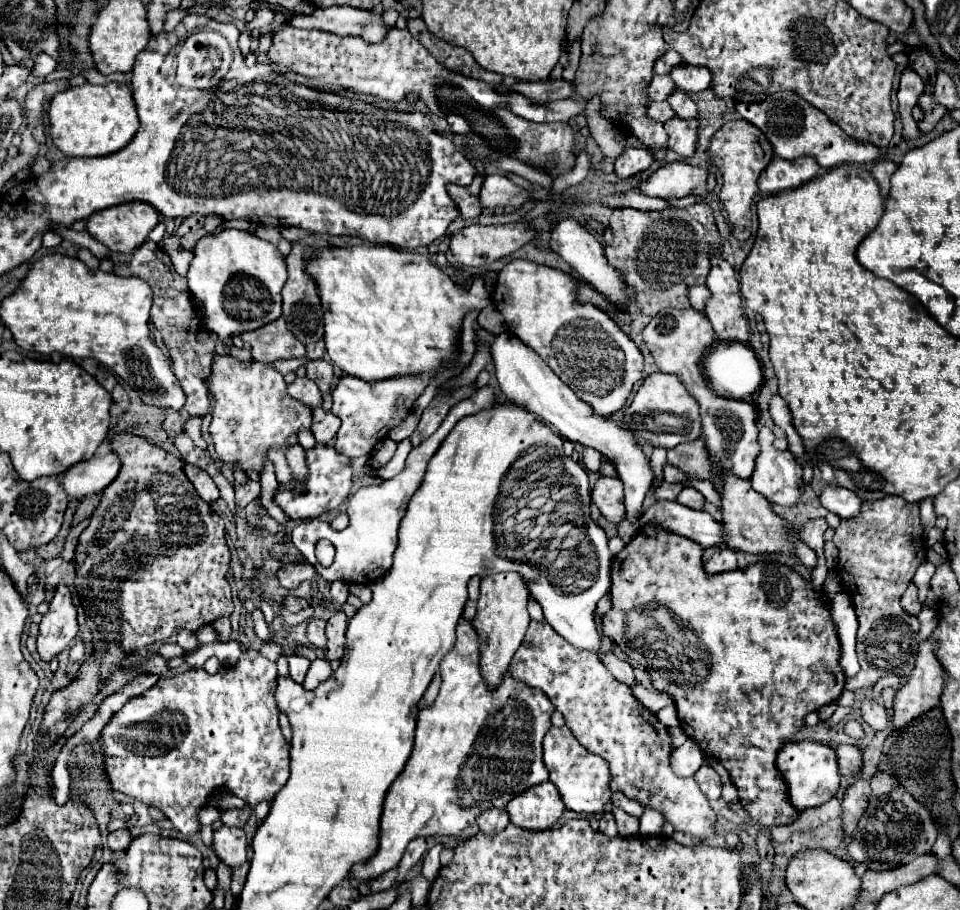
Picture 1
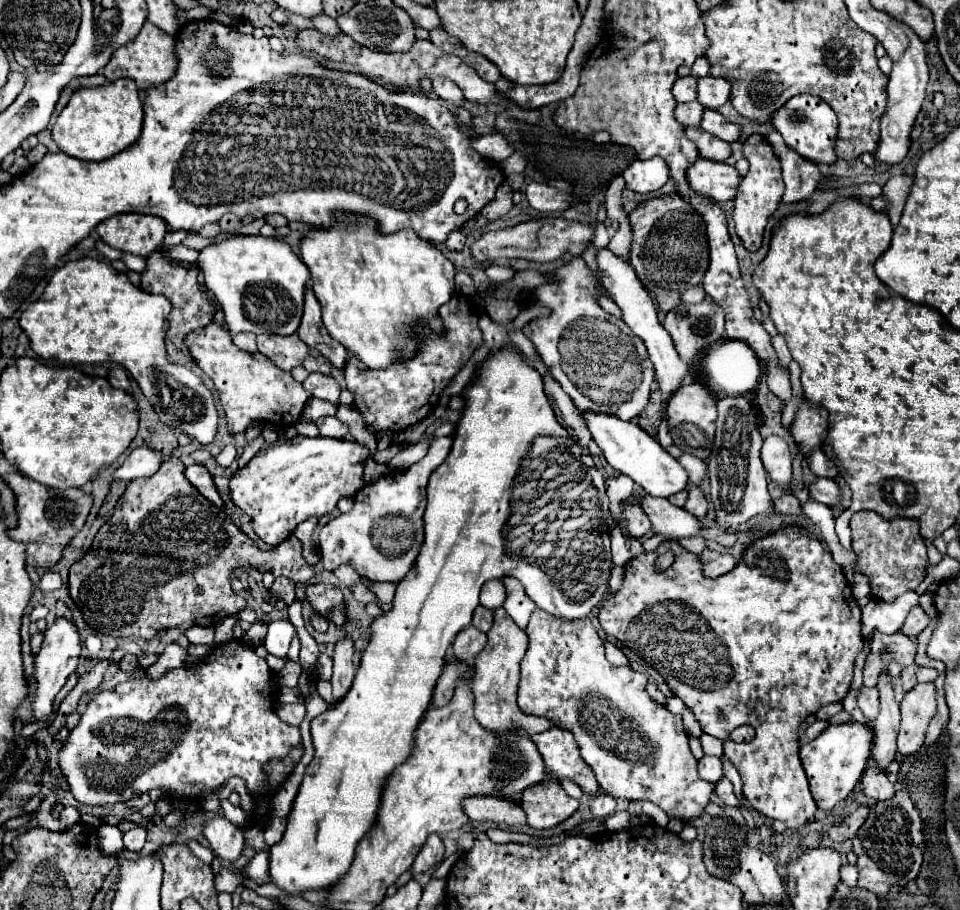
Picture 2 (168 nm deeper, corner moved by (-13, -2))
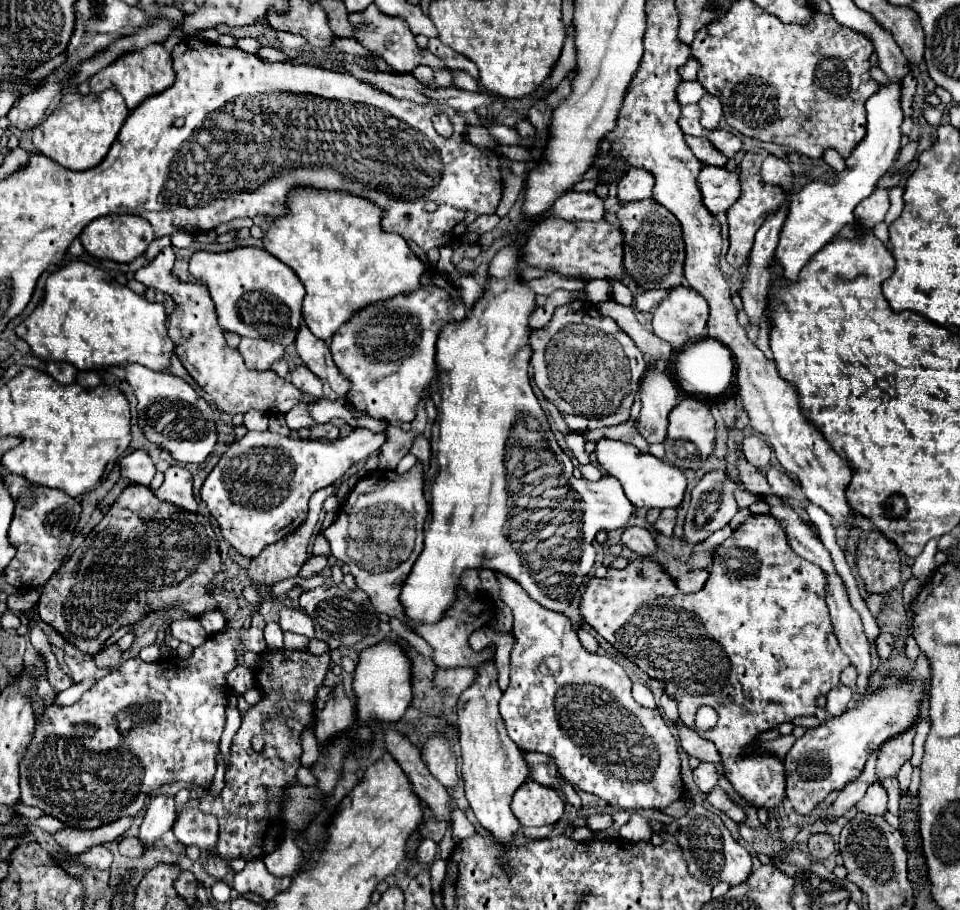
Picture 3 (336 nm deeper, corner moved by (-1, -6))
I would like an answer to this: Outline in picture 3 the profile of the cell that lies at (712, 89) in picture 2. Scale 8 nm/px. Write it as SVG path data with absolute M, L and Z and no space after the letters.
M702 96L702 100L698 102L702 114L700 114L700 122L704 126L704 130L714 130L718 126L718 120L722 116L722 106L720 106L720 100L716 96Z

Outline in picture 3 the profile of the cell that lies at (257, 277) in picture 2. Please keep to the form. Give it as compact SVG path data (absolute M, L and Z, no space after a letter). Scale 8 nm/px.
M248 246L226 252L198 250L190 258L190 274L204 280L216 304L218 322L226 332L248 338L266 338L290 346L302 320L304 286L298 276L264 248Z

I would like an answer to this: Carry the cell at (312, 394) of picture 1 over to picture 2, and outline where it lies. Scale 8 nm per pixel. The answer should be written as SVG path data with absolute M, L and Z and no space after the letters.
M312 372L312 374L308 374L308 378L302 384L312 396L328 400L332 404L338 404L340 386L338 386L338 382L332 376L326 376L326 374L320 374L320 372Z

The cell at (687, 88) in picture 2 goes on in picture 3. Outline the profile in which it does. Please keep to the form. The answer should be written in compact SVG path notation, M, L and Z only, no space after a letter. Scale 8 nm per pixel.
M698 80L694 82L682 82L676 90L676 100L680 106L686 106L686 104L696 104L700 98L704 96L704 88Z

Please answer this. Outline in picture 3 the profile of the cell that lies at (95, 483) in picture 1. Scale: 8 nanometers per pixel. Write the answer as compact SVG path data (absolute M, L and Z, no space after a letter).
M134 450L120 460L120 474L122 474L122 478L130 480L132 484L148 486L154 478L154 472L156 472L156 468L154 468L148 452L144 452L144 450Z

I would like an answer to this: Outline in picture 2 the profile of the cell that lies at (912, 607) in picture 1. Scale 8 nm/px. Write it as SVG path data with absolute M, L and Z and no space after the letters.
M916 606L916 608L910 610L910 614L908 614L908 618L906 618L904 626L902 626L902 634L906 634L908 638L916 638L928 626L928 622L930 620L928 620L926 612L920 606Z

